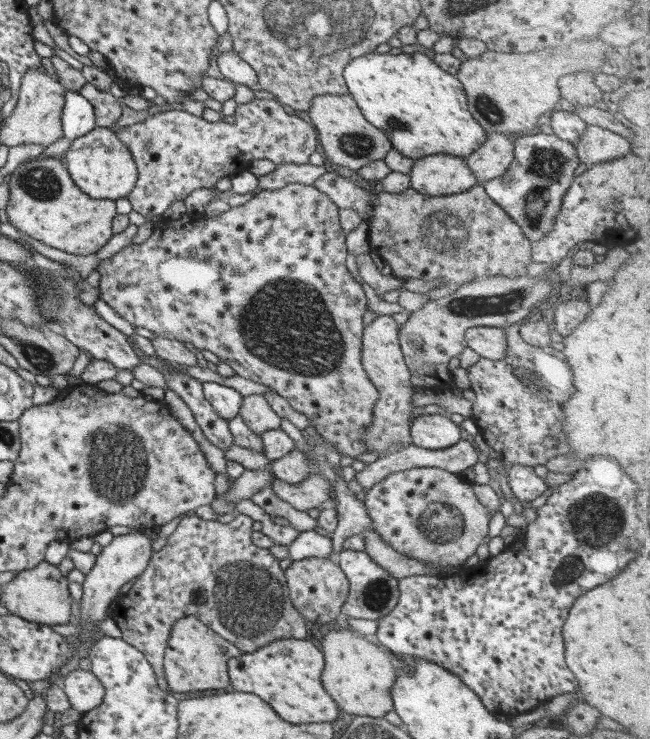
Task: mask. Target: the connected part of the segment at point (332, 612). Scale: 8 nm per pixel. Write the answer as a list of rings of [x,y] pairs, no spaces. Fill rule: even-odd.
[[[305,557],[292,561],[282,570],[293,608],[307,622],[325,624],[340,618],[348,593],[348,580],[339,565],[329,557]]]

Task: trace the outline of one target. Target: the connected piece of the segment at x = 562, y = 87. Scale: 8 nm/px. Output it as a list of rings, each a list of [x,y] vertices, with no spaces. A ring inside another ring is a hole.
[[[593,70],[564,74],[556,80],[559,96],[572,105],[593,106],[601,99],[602,92],[595,86]]]

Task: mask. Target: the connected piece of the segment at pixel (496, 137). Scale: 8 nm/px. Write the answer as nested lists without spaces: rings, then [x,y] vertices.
[[[488,134],[483,145],[464,157],[465,166],[481,183],[503,175],[513,159],[511,135]]]

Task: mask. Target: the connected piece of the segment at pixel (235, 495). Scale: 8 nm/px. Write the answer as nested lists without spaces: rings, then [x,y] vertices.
[[[271,468],[244,470],[241,476],[235,478],[231,486],[221,494],[221,497],[227,499],[229,503],[233,503],[233,506],[235,506],[239,499],[250,499],[251,495],[270,486],[273,480],[274,476],[272,475]]]

